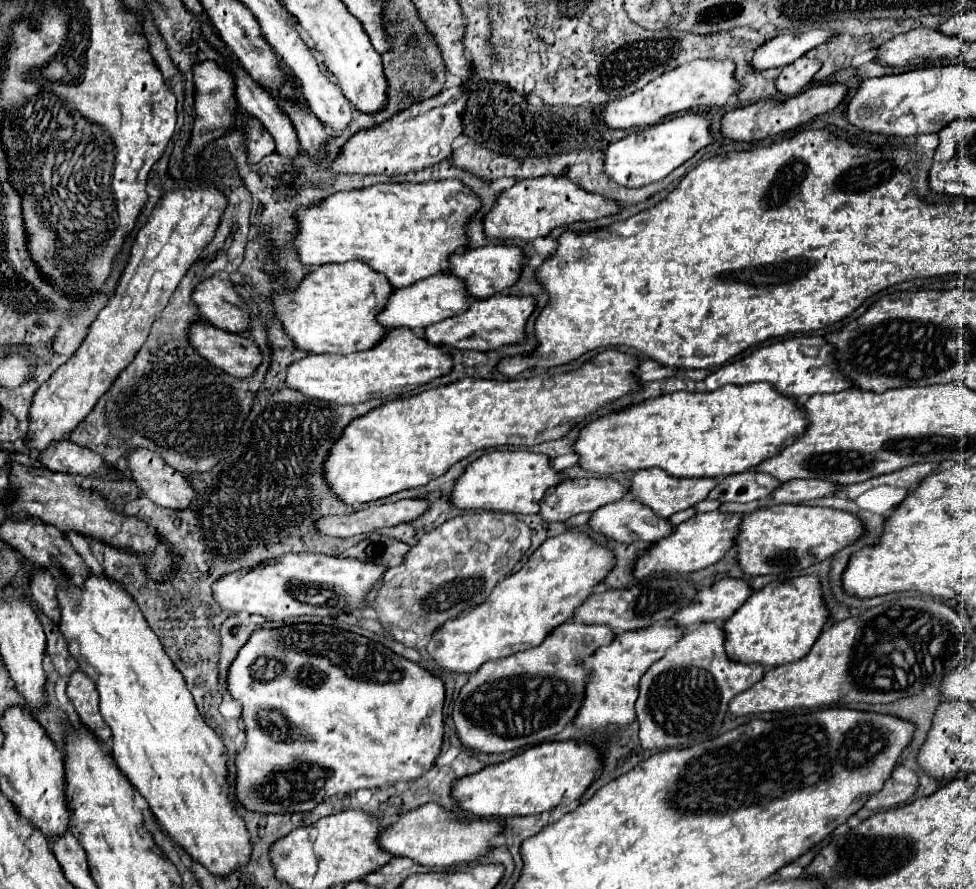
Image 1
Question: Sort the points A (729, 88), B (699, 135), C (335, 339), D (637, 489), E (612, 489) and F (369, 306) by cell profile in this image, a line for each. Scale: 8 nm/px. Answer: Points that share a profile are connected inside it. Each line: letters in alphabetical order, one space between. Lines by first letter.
A
B
C F
D
E

